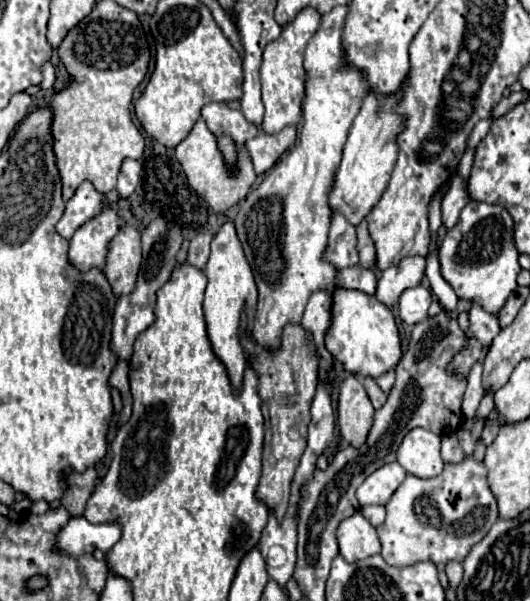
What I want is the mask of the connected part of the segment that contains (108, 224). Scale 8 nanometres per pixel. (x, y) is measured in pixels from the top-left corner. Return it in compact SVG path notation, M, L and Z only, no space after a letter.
M104 199L102 211L86 221L70 239L68 259L72 267L80 273L86 273L90 269L102 271L108 255L108 245L120 233L120 227L118 209L114 209L110 201Z

